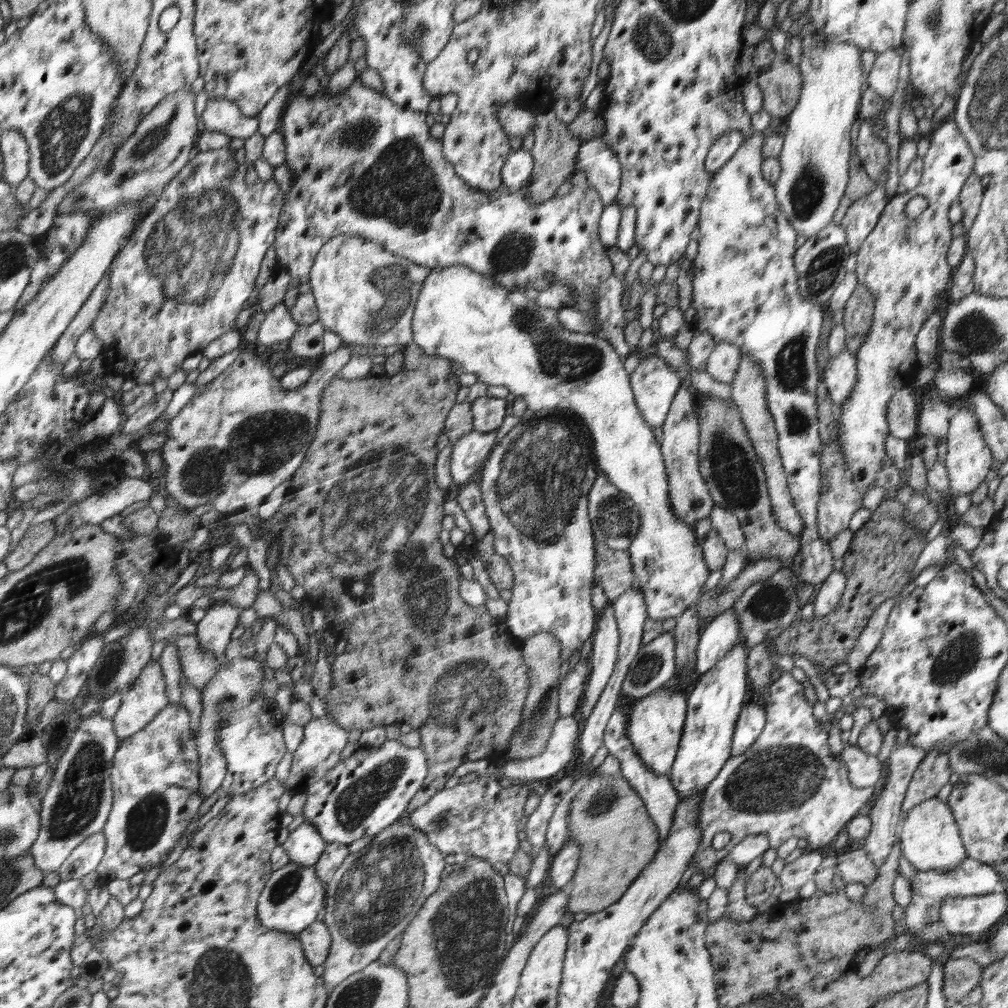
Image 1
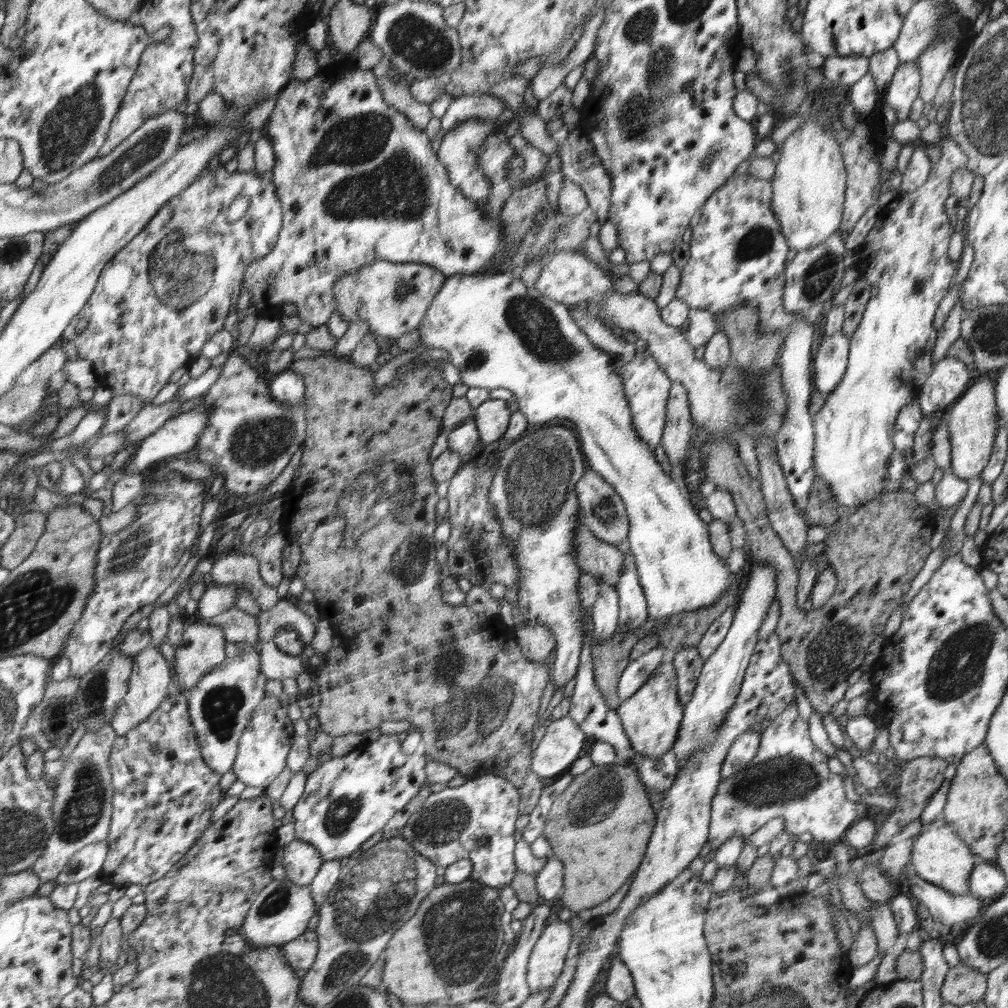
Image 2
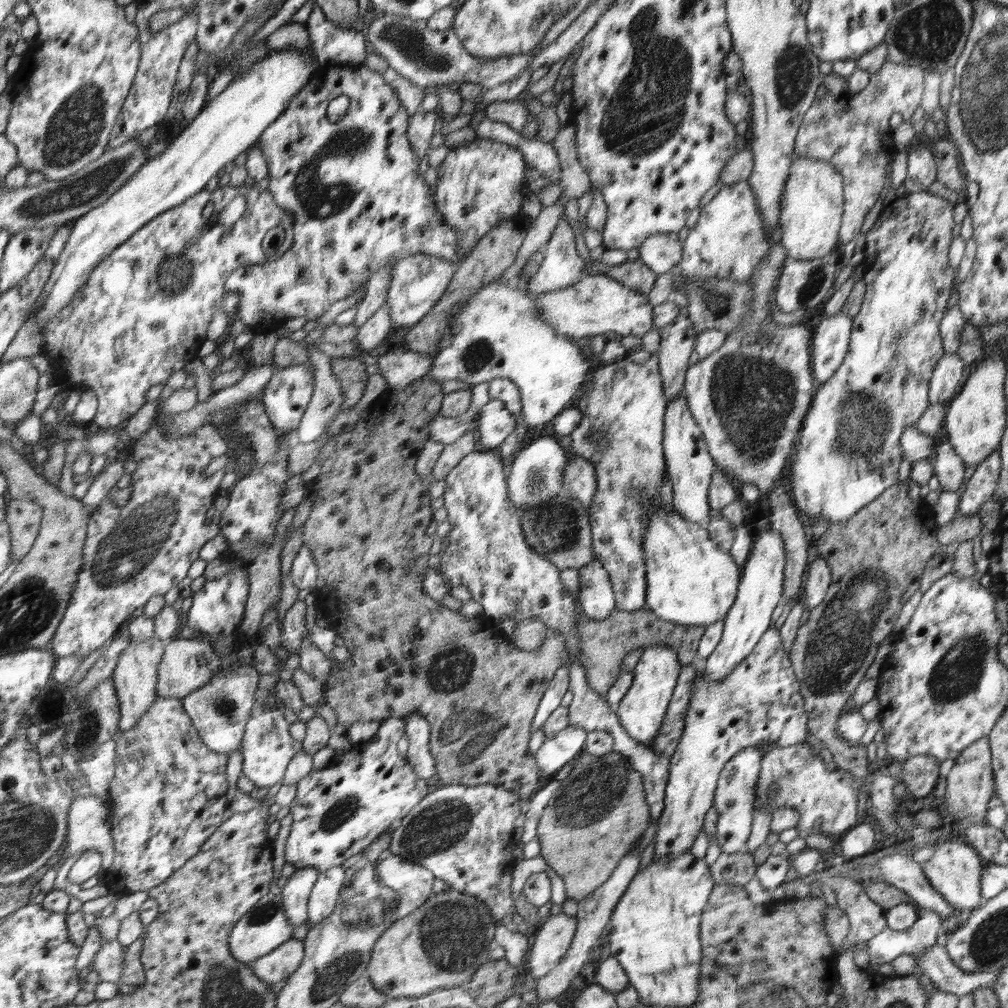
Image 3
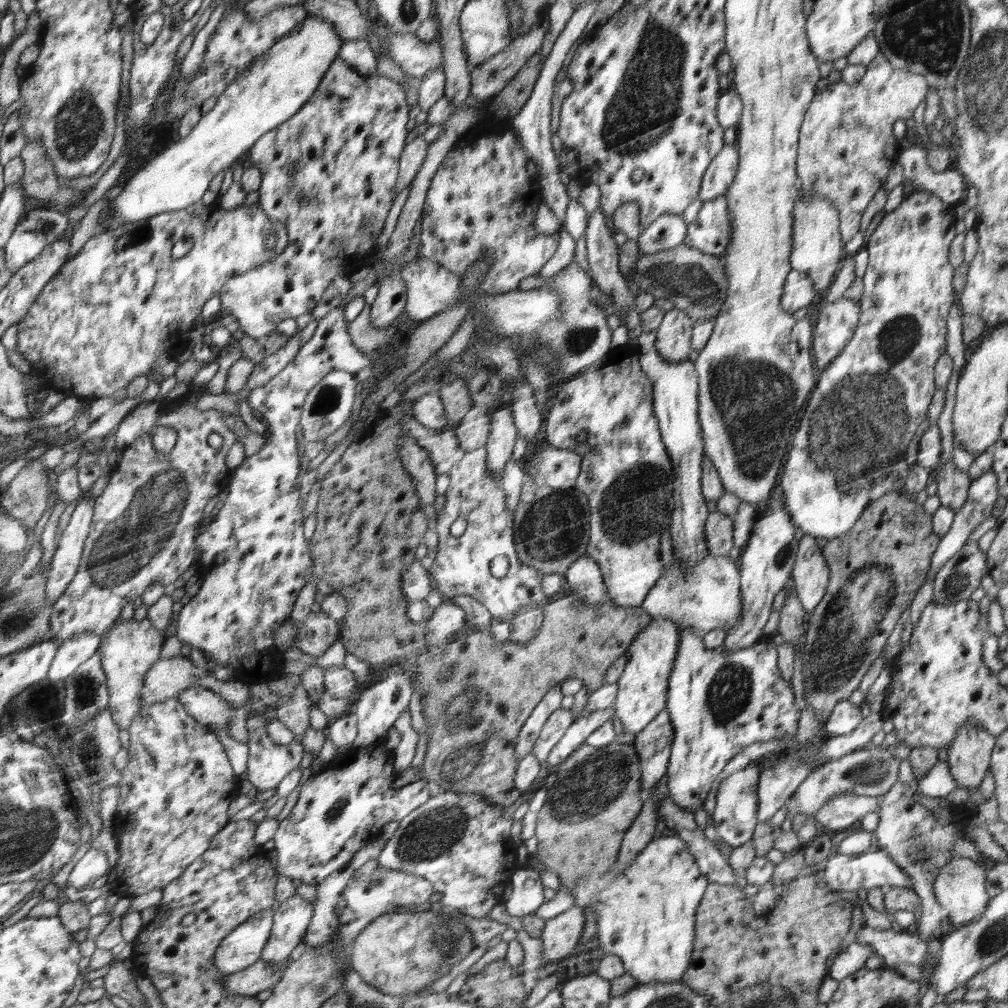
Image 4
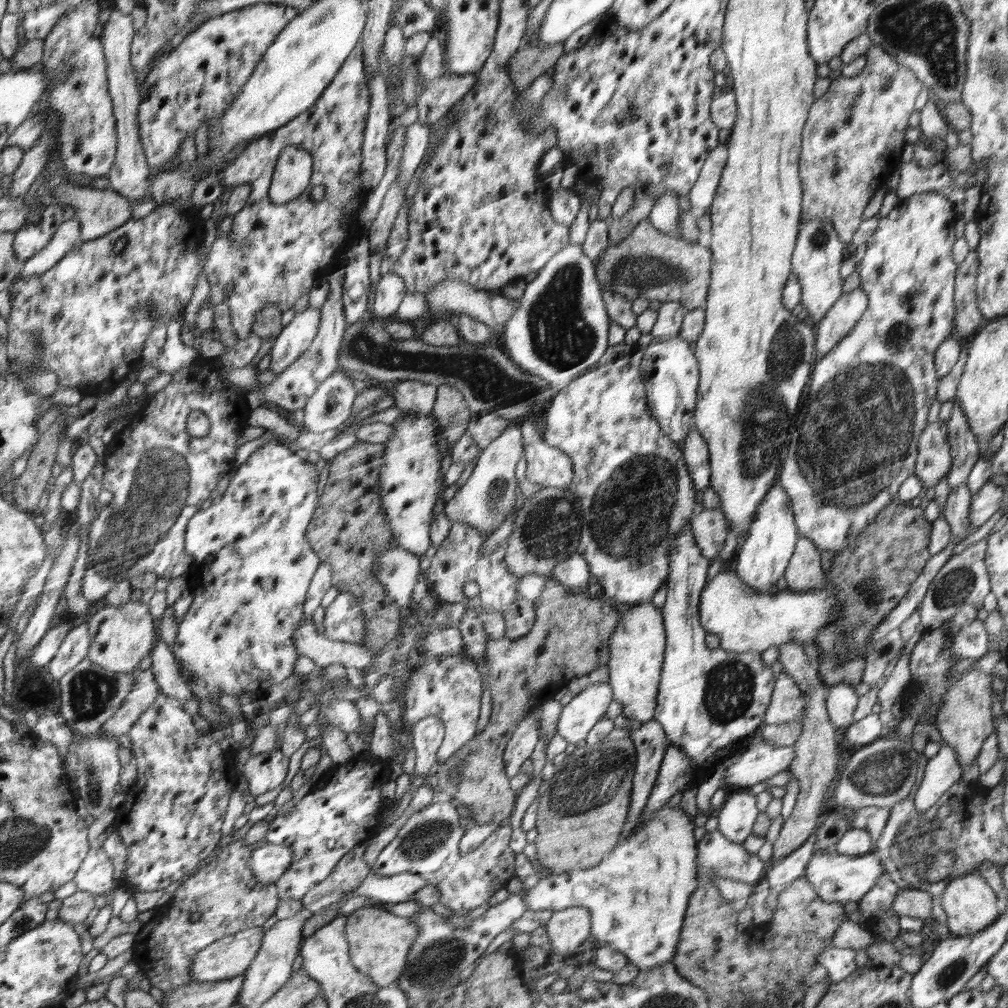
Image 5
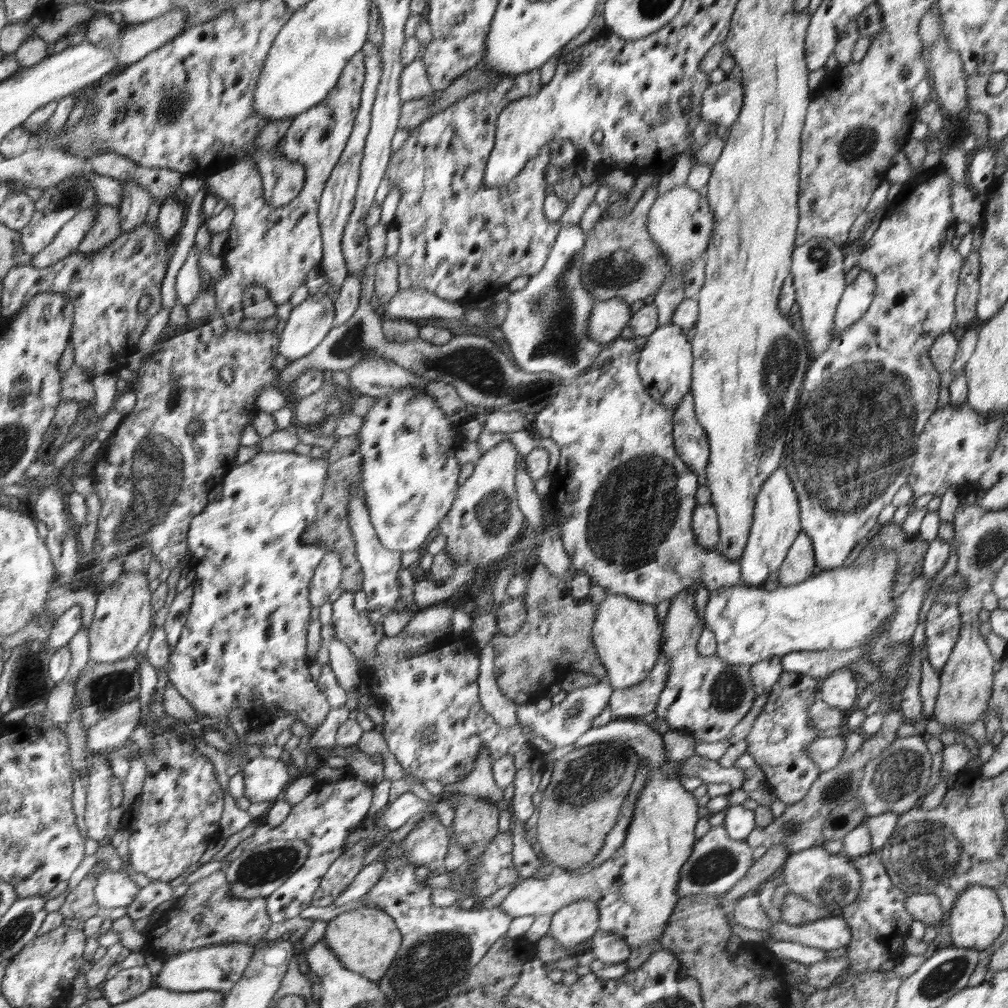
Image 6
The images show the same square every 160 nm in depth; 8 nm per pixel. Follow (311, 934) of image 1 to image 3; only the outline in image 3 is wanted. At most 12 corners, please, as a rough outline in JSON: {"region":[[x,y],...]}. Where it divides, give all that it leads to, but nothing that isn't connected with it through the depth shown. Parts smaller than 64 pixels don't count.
{"region":[[290,939],[253,962],[254,973],[273,985],[304,960],[302,940]]}

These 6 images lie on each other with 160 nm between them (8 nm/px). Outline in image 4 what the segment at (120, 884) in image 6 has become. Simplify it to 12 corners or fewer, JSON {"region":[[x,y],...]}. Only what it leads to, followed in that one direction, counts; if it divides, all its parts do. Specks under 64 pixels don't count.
{"region":[[90,849],[68,882],[90,888],[110,867],[106,852]]}

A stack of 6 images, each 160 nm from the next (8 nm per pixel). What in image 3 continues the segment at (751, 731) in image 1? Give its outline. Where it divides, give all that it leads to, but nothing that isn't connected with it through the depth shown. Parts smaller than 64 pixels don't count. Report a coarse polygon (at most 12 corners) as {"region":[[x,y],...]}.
{"region":[[745,748],[721,771],[714,839],[722,853],[744,849],[756,817],[764,758]]}

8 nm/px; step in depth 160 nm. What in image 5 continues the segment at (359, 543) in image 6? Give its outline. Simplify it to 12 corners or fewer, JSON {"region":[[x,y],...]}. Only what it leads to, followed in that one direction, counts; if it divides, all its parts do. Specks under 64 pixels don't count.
{"region":[[388,548],[376,579],[400,608],[410,608],[423,579],[420,556]]}

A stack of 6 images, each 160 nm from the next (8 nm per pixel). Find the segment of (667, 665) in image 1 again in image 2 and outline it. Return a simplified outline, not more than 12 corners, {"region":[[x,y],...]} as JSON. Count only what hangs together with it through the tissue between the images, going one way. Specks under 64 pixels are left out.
{"region":[[657,645],[626,665],[617,684],[620,703],[630,699],[659,667]]}

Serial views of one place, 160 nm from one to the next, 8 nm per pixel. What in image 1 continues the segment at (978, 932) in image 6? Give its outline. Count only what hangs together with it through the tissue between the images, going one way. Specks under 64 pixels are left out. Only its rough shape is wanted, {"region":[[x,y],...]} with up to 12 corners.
{"region":[[937,797],[906,812],[901,854],[917,870],[968,856],[953,809]]}

